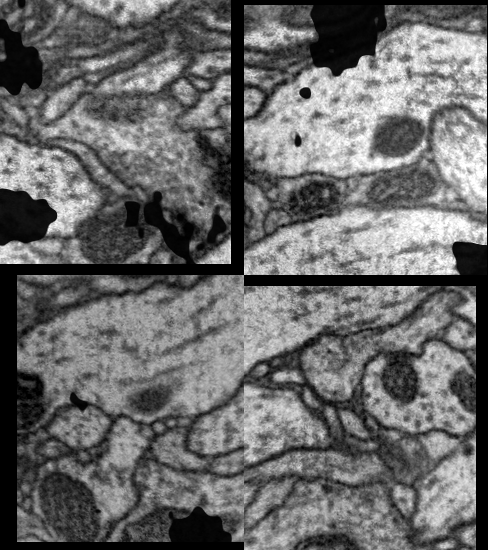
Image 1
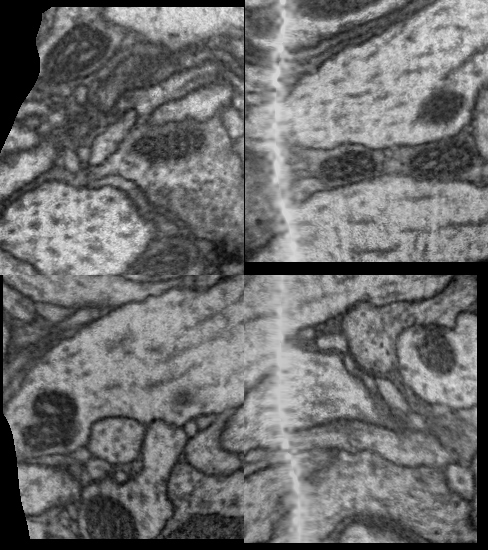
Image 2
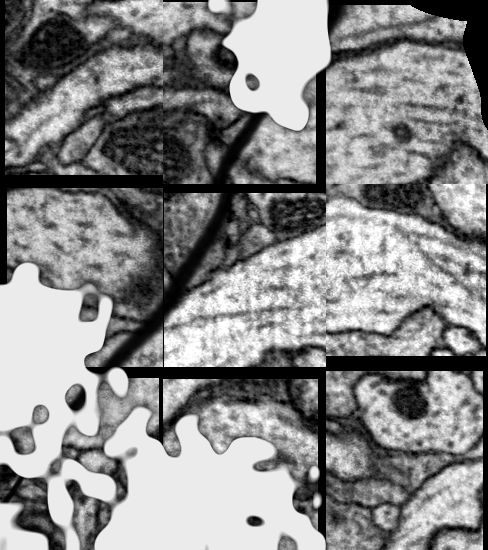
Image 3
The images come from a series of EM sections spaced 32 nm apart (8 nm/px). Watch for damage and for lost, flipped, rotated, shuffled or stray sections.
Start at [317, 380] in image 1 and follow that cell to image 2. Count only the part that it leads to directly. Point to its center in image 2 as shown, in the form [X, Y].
[371, 336]

